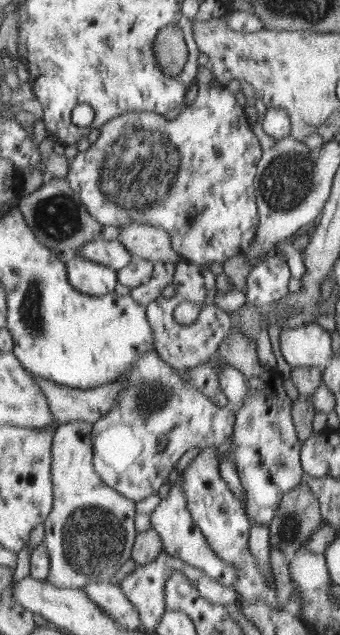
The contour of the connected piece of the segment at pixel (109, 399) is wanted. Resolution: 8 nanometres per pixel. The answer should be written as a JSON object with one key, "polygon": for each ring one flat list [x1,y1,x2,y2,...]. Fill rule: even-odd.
{"polygon":[[30,374,34,376,35,383,43,388,58,425,73,421,92,424,100,421,115,409,119,393,123,390,123,385,116,381,92,389,78,389,48,381,40,374]]}

